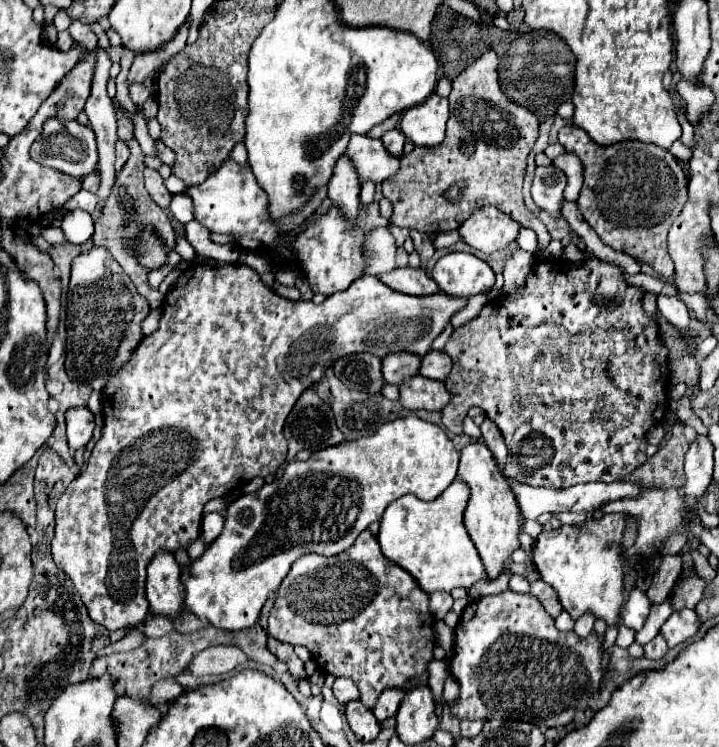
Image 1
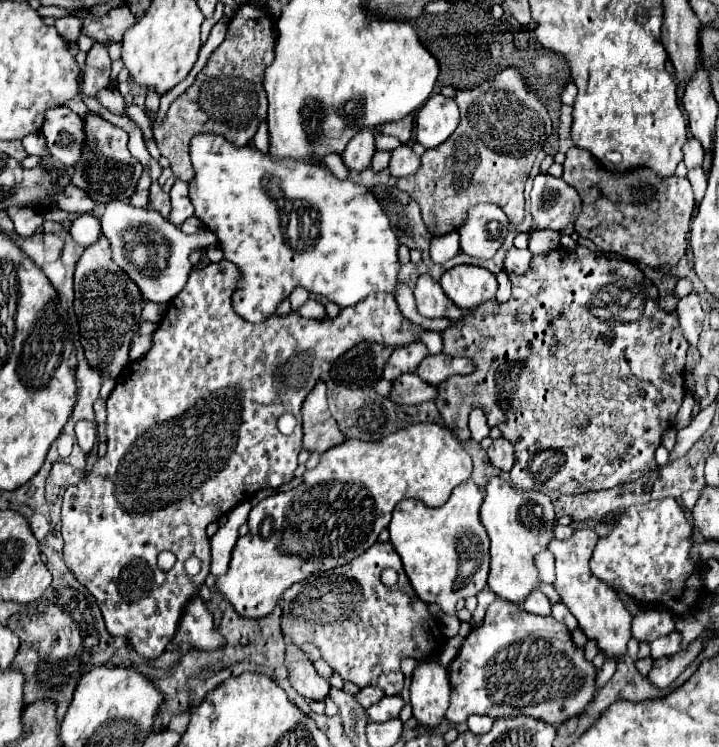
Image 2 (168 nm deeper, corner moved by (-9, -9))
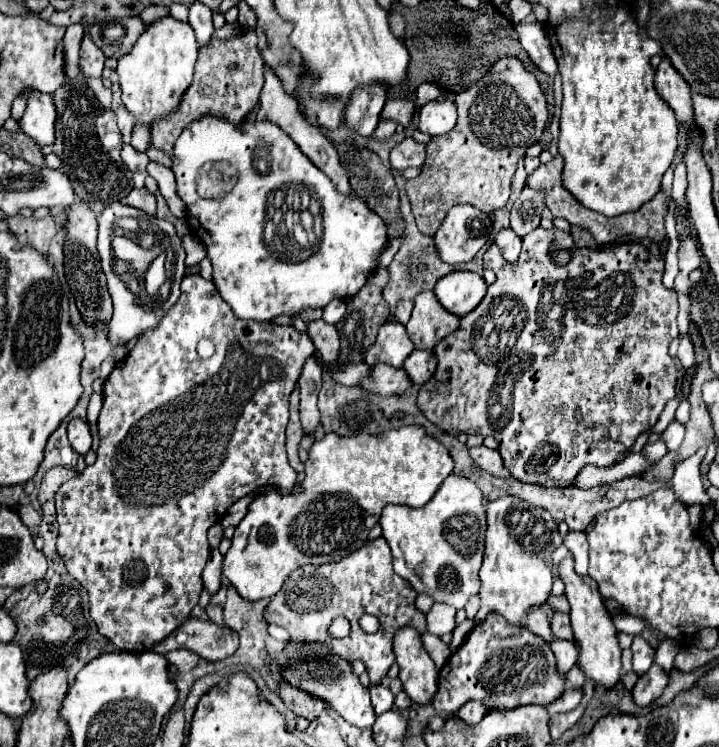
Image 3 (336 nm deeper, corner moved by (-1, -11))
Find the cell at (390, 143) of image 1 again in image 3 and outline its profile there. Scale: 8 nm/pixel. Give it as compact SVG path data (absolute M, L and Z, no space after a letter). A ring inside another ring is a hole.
M405 138L391 150L389 162L397 172L405 168L421 168L425 162L425 144L419 144L413 138Z

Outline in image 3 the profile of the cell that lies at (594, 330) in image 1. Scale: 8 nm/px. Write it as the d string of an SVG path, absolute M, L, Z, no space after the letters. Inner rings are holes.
M537 228L531 234L527 234L523 238L523 250L521 256L515 264L509 264L499 248L495 244L491 244L491 248L485 252L483 256L485 260L485 268L493 270L497 274L497 280L487 288L485 298L481 300L481 304L469 312L467 316L461 318L459 330L455 330L451 336L447 336L447 340L439 342L433 352L439 360L437 372L433 374L433 378L421 386L419 396L417 396L417 404L421 408L421 412L441 430L449 432L449 434L483 434L483 436L493 436L499 442L499 454L503 456L503 462L507 464L507 470L511 472L513 478L529 482L529 484L547 484L553 488L569 488L573 486L571 480L575 480L575 476L579 474L579 470L587 464L599 466L599 468L609 468L613 464L617 464L617 458L623 454L627 454L637 438L645 432L651 430L665 404L669 400L675 398L677 394L677 366L669 356L669 344L679 336L679 328L677 328L677 294L673 290L667 290L661 282L663 278L663 260L653 258L641 244L615 244L615 246L605 246L605 248L575 248L573 240L569 234L561 232L561 230L543 230ZM555 244L559 246L559 250L573 250L571 260L565 266L559 266L547 252L549 246Z

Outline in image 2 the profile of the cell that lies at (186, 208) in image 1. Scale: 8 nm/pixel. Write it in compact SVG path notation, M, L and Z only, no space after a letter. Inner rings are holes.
M175 180L169 196L171 196L171 208L173 208L169 220L175 222L175 226L181 226L187 218L193 216L193 206L191 206L191 200L187 194L187 182Z

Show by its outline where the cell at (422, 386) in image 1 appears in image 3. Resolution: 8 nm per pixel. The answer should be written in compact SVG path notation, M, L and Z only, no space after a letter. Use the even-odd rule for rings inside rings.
M379 364L371 370L369 378L361 380L359 386L379 396L401 396L407 388L411 388L411 380L403 368Z

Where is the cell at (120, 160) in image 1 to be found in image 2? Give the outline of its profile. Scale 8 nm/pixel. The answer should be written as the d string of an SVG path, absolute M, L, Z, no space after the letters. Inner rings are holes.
M87 112L87 116L83 118L83 132L85 132L85 140L81 148L81 158L73 166L71 182L75 182L75 186L85 190L99 204L131 198L137 180L143 172L143 166L127 150L127 132L113 126L111 122L107 122L95 112Z

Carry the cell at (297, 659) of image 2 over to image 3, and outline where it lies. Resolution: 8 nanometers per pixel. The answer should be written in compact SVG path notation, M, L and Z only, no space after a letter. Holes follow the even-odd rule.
M281 680L281 684L279 684L279 694L281 694L281 700L285 702L285 706L289 710L293 710L297 716L305 716L305 718L313 720L313 718L319 718L319 714L325 710L325 702L321 698L317 698L301 688L295 688L285 680Z

